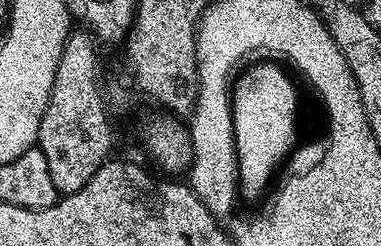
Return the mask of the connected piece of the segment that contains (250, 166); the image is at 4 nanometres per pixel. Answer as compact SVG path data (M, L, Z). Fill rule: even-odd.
M271 60L249 65L235 79L232 127L236 141L238 190L243 197L245 194L248 198L263 199L278 171L298 145L298 139L292 135L296 130L296 117L300 114L300 94L296 91L295 81L297 79L283 65Z

